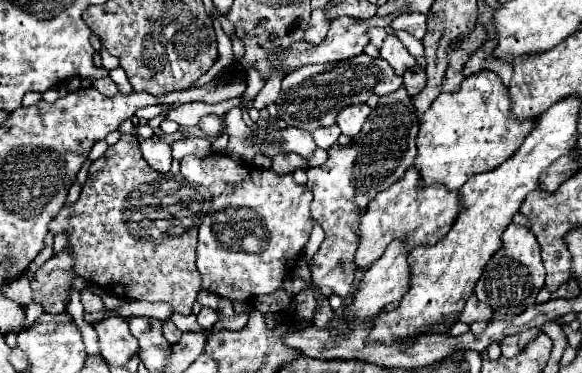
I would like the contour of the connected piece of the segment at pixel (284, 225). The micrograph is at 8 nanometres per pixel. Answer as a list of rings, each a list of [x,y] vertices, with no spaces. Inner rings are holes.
[[[212,155],[204,159],[184,157],[180,161],[180,173],[184,175],[186,181],[206,187],[214,197],[214,201],[210,203],[210,211],[204,215],[202,225],[198,229],[196,267],[202,275],[200,293],[206,291],[222,299],[244,303],[252,297],[270,295],[272,291],[276,291],[282,285],[284,277],[296,267],[296,261],[302,255],[302,249],[306,247],[314,225],[314,219],[310,217],[312,199],[308,199],[308,187],[298,185],[292,179],[292,173],[280,175],[274,169],[264,171],[252,165],[244,165],[244,179],[236,179],[228,171],[224,171],[222,165],[240,165],[240,163],[232,159],[218,161]]]

